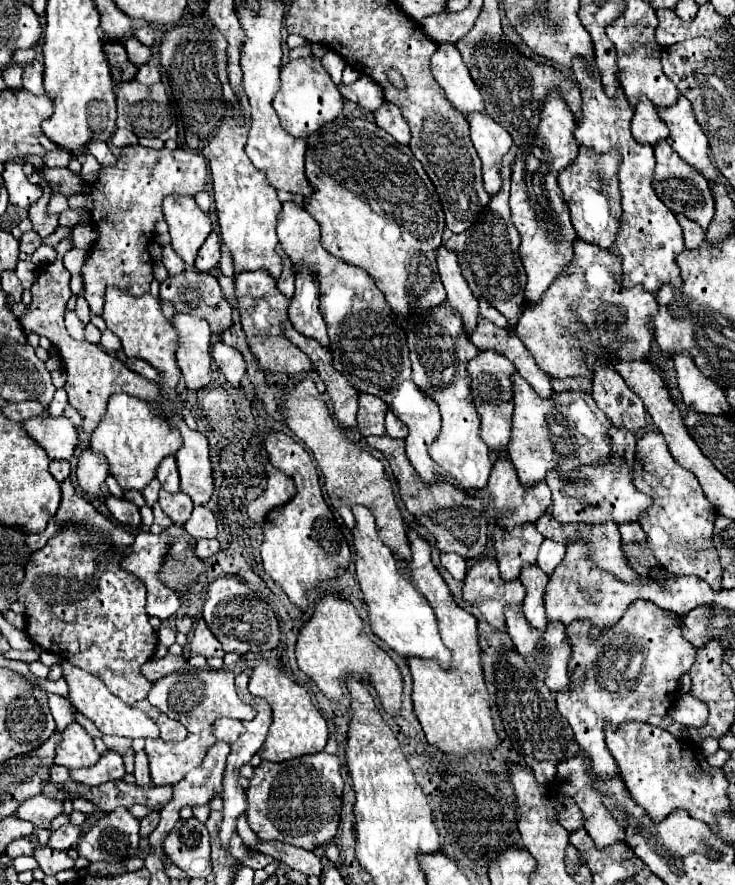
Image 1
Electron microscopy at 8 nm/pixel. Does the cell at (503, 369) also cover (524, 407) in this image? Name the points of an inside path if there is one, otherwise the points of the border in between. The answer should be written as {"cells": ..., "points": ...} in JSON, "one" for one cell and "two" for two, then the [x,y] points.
{"cells":"two","points":[[505,454],[507,446],[509,445],[510,433],[512,428],[512,417],[514,412],[513,378],[516,373]]}

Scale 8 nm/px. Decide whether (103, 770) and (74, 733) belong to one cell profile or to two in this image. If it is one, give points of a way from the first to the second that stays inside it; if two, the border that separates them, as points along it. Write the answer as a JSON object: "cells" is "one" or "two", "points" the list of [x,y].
{"cells":"two","points":[[70,769],[90,768],[91,766],[95,766],[95,764],[97,764],[97,762],[99,761],[100,755]]}

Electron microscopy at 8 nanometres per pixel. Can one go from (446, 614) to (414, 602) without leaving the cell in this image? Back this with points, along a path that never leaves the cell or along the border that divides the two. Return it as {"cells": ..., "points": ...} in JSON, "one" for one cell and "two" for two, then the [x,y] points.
{"cells":"two","points":[[448,669],[453,667],[451,650],[442,641],[433,609],[429,606],[427,599],[410,583],[409,578]]}

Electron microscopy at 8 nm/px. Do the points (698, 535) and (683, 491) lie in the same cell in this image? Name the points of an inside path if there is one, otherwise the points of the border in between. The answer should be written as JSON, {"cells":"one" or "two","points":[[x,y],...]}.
{"cells":"one","points":[[684,511]]}

